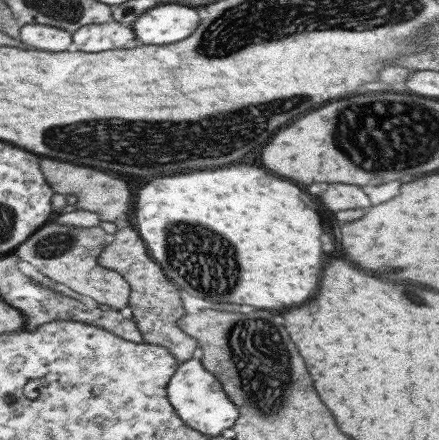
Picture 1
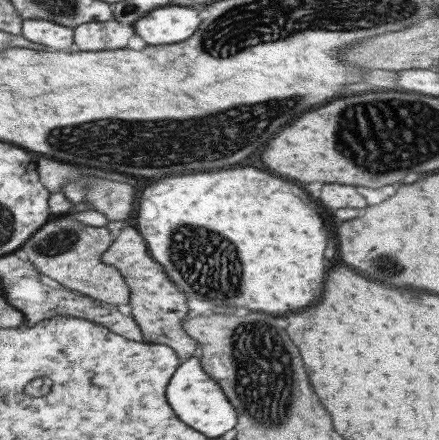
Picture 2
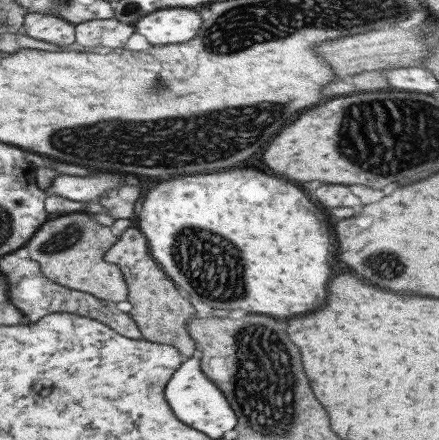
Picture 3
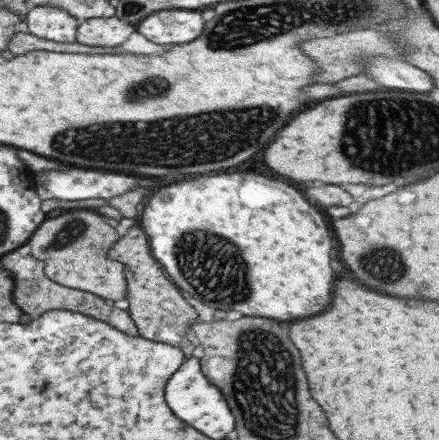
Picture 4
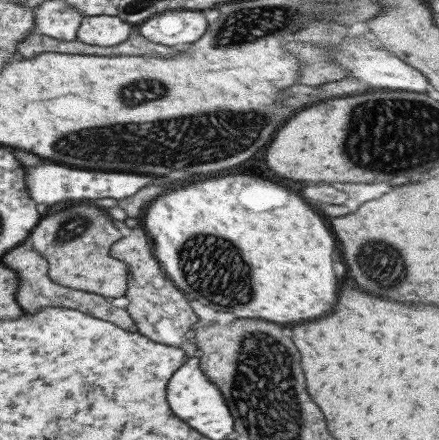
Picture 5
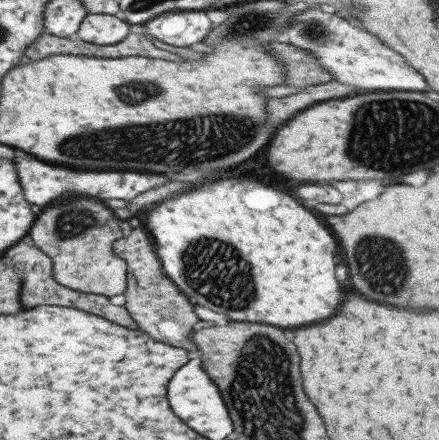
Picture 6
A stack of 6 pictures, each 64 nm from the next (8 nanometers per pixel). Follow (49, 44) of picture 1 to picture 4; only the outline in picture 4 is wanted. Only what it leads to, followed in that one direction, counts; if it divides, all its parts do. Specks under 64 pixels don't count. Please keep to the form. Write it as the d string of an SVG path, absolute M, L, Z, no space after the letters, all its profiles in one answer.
M35 6L25 14L25 24L29 34L53 42L73 42L76 40L78 21L57 6Z

